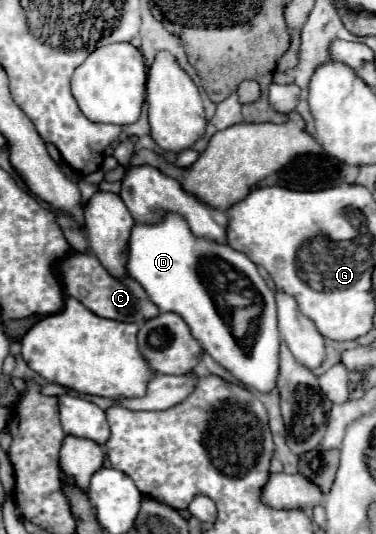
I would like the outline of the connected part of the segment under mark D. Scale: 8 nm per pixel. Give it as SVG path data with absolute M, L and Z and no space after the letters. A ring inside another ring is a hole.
M162 212L162 220L156 224L140 224L134 222L130 242L128 242L128 256L126 256L126 270L128 274L142 284L142 288L148 292L150 300L162 310L162 312L176 312L184 318L184 322L190 326L192 336L200 342L200 346L228 372L232 372L242 384L252 386L260 392L268 392L276 386L278 376L278 348L280 348L280 334L276 330L276 302L272 290L266 286L262 276L256 270L256 264L250 262L248 256L242 252L236 252L226 242L216 242L210 238L196 236L190 228L184 216L178 212ZM218 256L226 262L230 262L236 270L244 272L250 282L256 286L256 290L264 298L264 308L260 314L260 332L264 336L254 338L254 342L248 348L242 348L238 340L232 336L230 328L218 314L208 290L198 278L198 266L204 258Z

